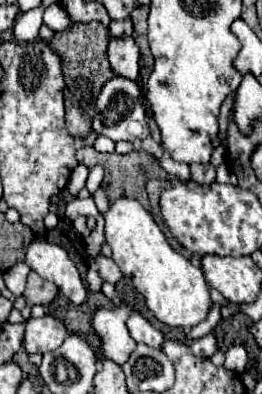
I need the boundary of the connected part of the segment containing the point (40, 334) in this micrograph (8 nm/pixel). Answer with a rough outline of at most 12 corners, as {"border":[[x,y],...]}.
{"border":[[53,316],[31,318],[23,346],[29,354],[57,350],[67,328]]}

